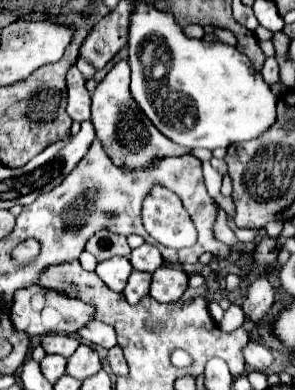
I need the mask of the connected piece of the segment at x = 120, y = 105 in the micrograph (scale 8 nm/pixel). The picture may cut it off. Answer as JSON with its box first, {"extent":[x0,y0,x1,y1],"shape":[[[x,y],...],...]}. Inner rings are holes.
{"extent":[92,60,190,168],"shape":[[[120,60],[106,78],[96,86],[92,94],[92,124],[96,130],[96,138],[102,142],[110,160],[120,168],[146,168],[156,160],[166,156],[182,156],[190,150],[170,142],[156,126],[146,118],[140,106],[134,102],[130,94],[130,64],[128,60]]]}

